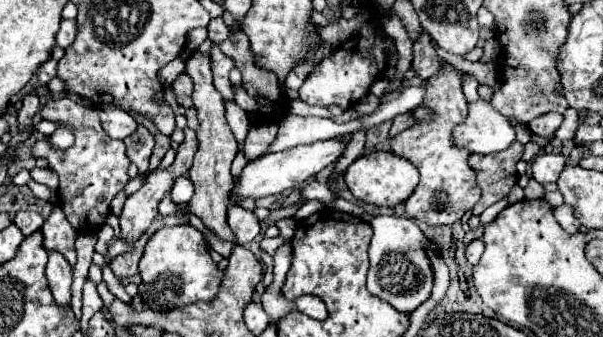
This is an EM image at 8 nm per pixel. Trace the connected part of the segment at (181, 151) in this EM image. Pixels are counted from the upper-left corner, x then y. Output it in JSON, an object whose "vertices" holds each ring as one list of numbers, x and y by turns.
{"vertices":[[186,128,184,134,186,134,186,138,184,138,184,142,178,146,174,164,168,166,168,168,152,170,152,172,148,174,144,186,142,186,138,192,134,192,134,194,130,194,130,196,126,198,124,208,122,208,122,214,120,214,122,240,128,240,128,242,130,242,130,240,136,240,140,234,144,234,144,232,148,230,148,226,152,224,152,220,158,216,158,204,160,204,160,200,172,190,174,180,176,180,178,176,184,176,184,174,190,170,192,158,194,158,194,152,196,152,196,134,194,134,194,130,190,130,190,128]]}

